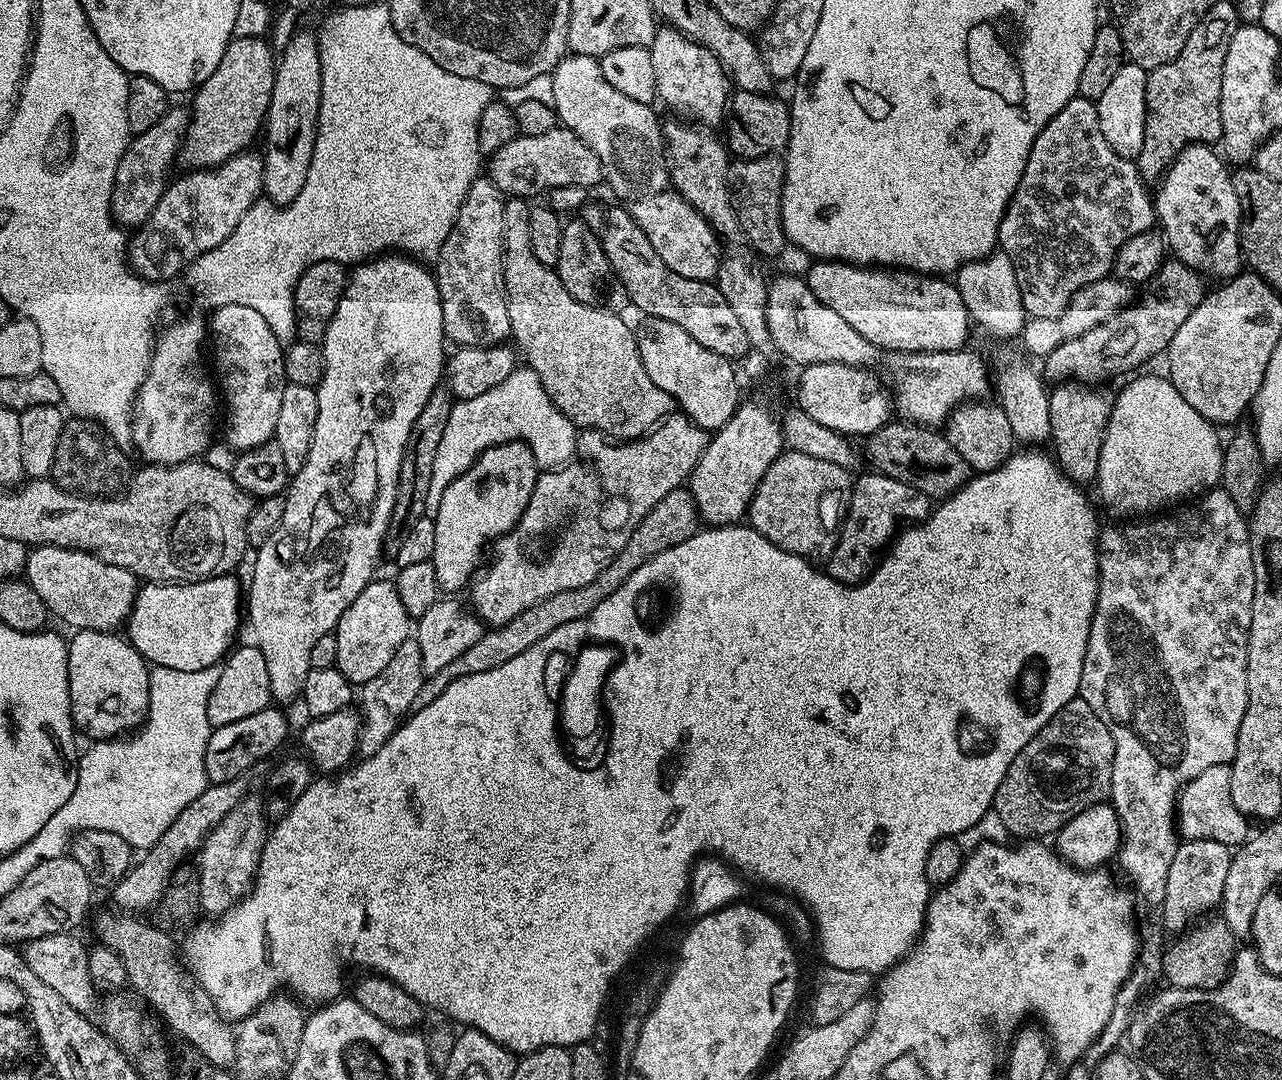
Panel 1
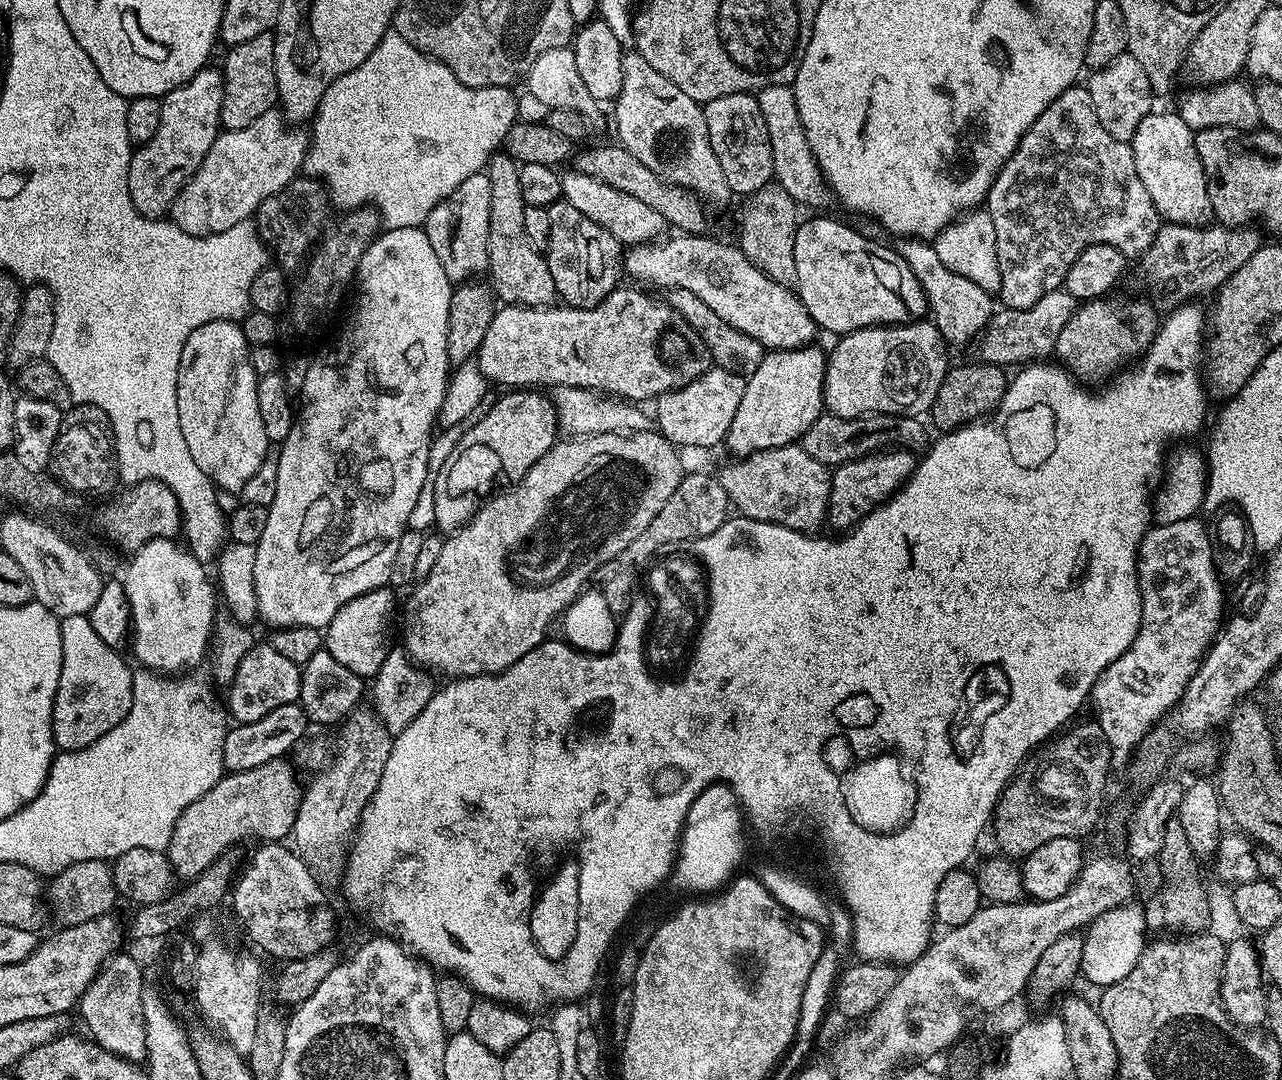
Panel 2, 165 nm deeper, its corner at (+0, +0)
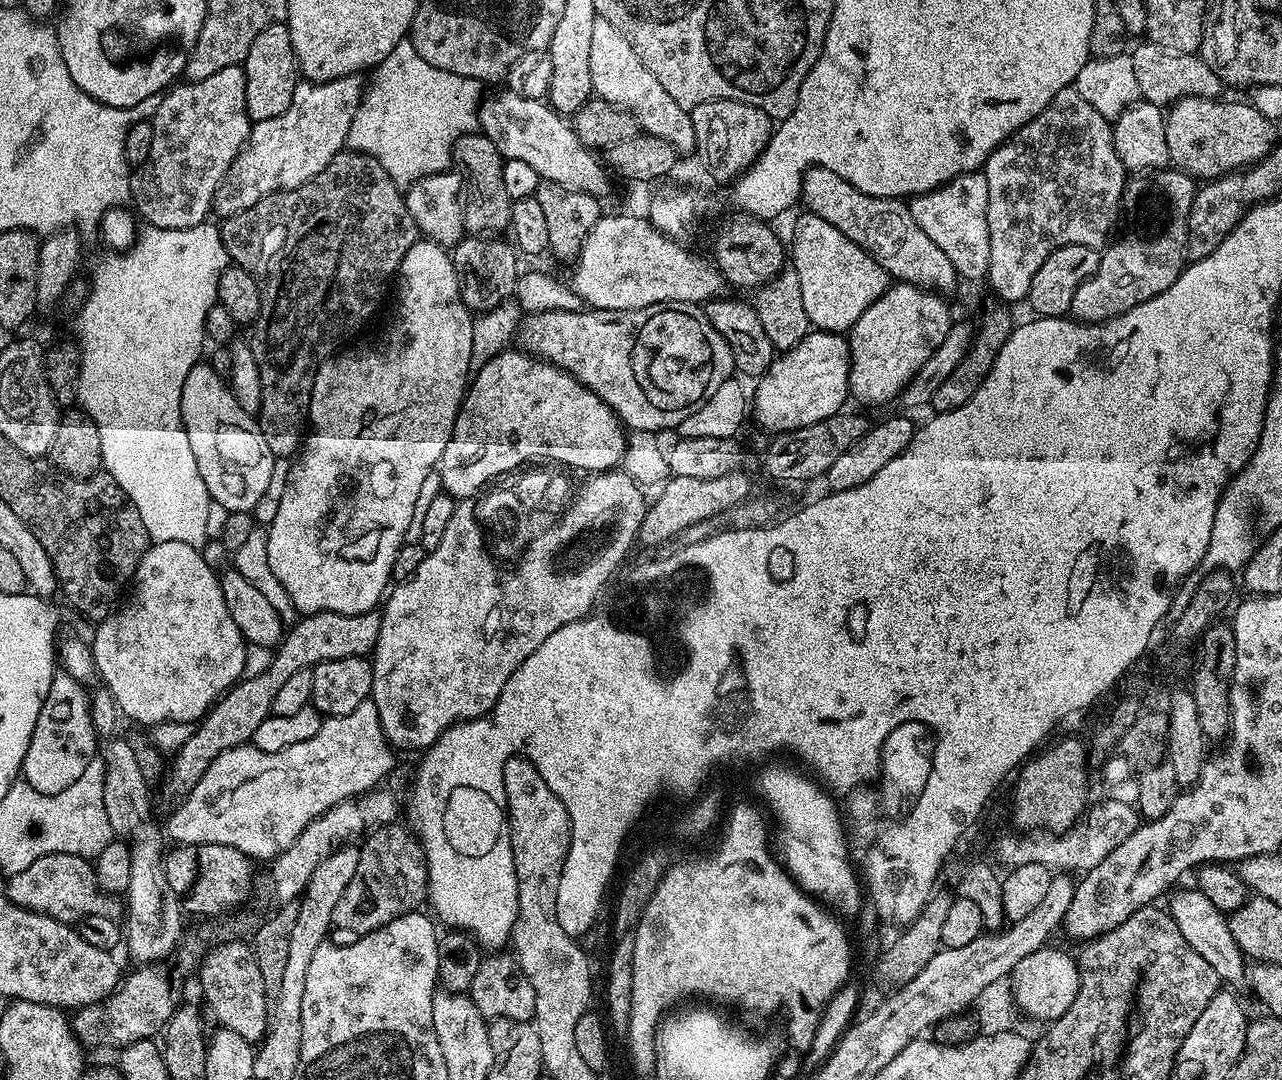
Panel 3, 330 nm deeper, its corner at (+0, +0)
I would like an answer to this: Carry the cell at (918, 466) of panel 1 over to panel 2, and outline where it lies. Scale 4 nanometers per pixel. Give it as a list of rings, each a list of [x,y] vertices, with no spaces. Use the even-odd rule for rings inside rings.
[[[829,412],[821,413],[820,417],[810,426],[800,439],[801,448],[812,458],[822,462],[829,468],[857,460],[871,452],[877,451],[881,446],[904,447],[916,450],[916,447],[927,443],[926,430],[923,421],[913,416],[886,415],[872,413],[868,416],[854,419],[842,418]]]

